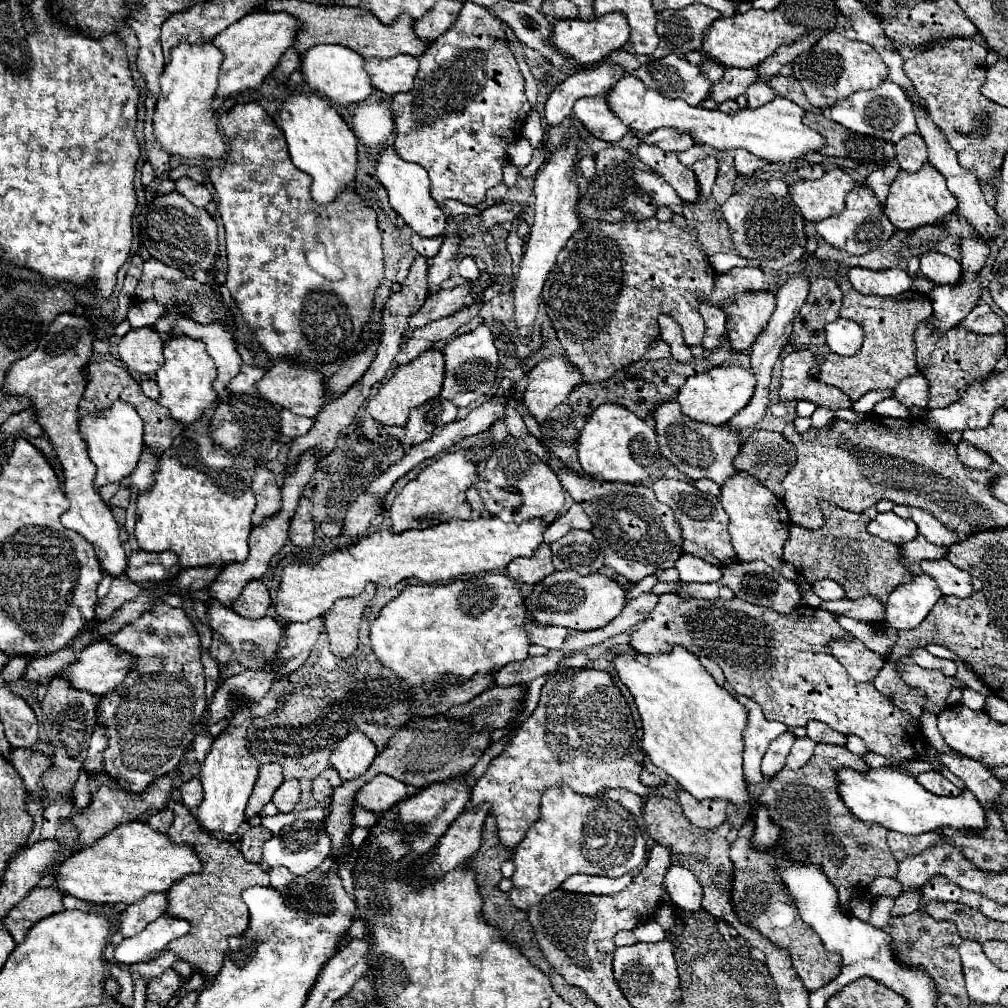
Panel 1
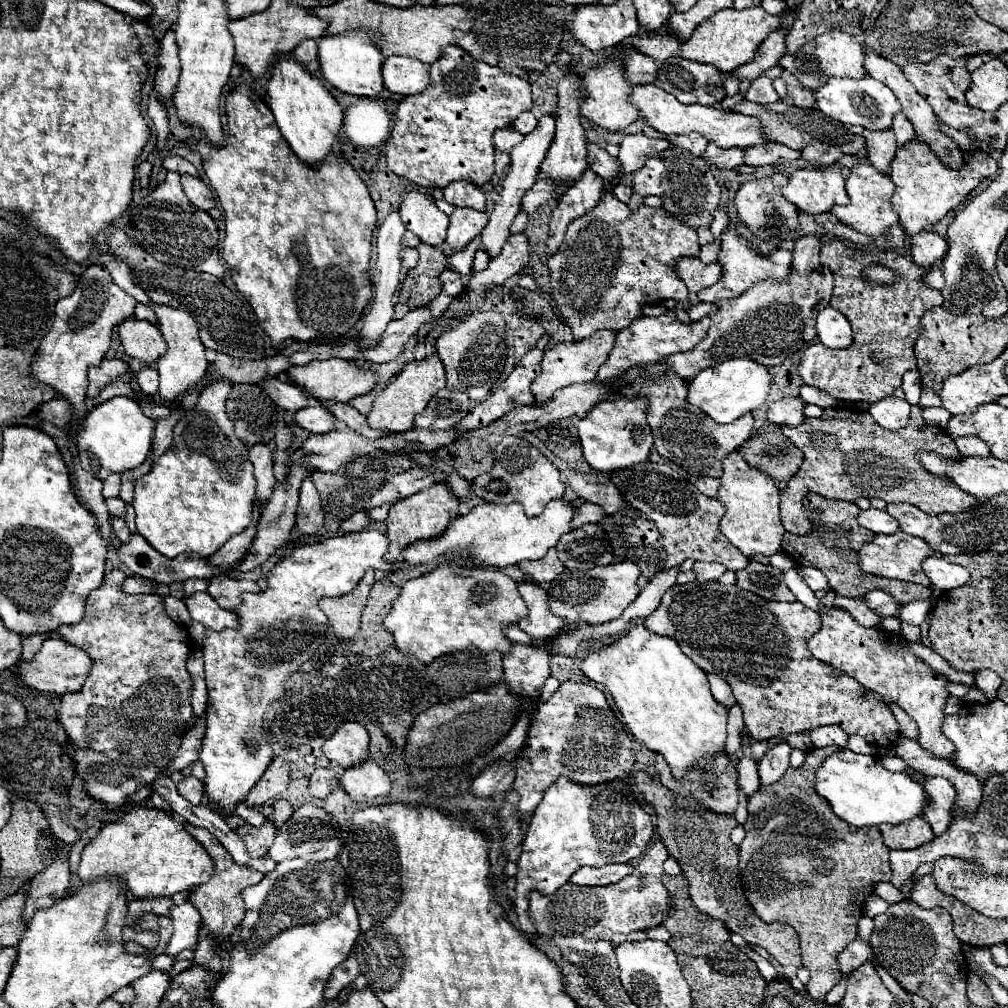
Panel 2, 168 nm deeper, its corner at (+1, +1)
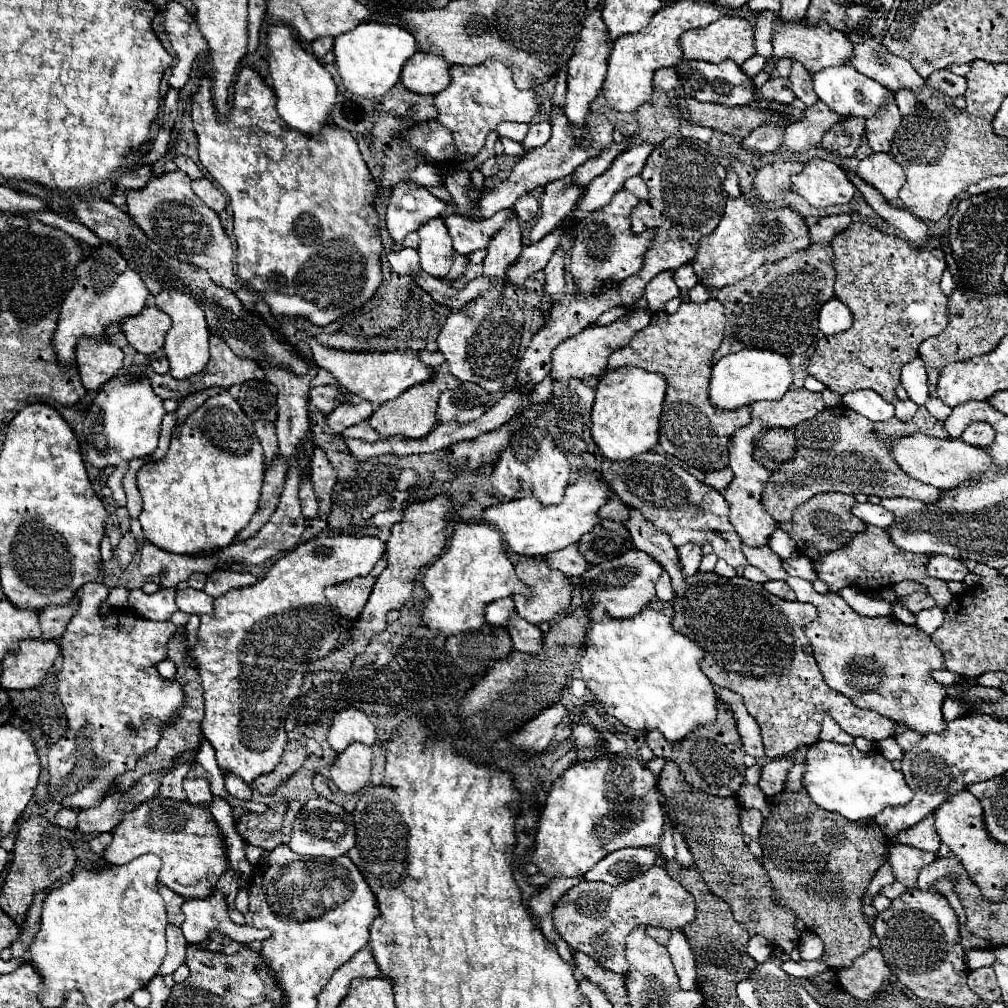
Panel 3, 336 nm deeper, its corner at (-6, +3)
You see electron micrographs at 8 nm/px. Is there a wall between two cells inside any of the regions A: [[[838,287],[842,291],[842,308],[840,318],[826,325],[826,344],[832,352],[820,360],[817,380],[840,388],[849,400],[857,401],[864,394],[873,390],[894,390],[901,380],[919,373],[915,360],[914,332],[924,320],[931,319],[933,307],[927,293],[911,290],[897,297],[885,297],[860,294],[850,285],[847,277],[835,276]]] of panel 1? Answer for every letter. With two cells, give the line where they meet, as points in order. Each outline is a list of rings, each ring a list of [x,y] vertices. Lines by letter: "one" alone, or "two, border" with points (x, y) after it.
A: two, border (840, 317), (852, 319), (862, 328), (863, 341), (857, 352), (851, 355), (831, 353)

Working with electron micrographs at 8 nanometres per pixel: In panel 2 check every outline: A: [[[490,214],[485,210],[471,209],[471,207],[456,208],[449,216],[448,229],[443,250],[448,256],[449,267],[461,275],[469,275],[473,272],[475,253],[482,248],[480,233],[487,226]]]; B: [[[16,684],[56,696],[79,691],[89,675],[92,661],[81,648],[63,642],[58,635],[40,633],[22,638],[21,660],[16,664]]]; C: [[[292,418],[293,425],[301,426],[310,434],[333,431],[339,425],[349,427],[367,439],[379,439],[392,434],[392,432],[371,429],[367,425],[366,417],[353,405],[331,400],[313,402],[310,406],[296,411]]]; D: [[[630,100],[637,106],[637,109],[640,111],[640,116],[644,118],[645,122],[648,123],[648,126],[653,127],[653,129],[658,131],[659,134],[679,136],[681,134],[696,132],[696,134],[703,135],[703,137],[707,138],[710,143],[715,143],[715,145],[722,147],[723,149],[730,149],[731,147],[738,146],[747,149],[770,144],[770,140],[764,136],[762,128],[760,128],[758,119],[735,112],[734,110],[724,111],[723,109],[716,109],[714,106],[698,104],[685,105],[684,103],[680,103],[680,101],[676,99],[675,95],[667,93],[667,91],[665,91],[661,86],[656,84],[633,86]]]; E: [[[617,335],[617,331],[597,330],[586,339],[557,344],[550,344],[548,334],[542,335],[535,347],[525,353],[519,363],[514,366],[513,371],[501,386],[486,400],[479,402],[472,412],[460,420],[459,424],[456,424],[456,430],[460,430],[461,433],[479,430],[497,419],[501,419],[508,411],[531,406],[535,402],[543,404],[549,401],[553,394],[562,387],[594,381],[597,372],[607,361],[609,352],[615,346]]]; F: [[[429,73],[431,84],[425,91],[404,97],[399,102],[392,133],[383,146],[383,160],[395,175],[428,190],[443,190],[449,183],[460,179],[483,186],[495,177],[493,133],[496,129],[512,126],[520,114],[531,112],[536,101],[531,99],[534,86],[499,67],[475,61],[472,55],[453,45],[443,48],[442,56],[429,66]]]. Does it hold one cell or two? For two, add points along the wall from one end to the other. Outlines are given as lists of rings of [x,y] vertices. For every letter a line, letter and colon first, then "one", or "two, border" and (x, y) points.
A: two, border (479, 236), (472, 239), (463, 248), (447, 255)
B: two, border (51, 633), (31, 659), (21, 659)
C: two, border (318, 403), (324, 406), (339, 424)
D: one
E: two, border (550, 344), (545, 349), (539, 363), (539, 371), (530, 384), (531, 393), (536, 401)
F: one

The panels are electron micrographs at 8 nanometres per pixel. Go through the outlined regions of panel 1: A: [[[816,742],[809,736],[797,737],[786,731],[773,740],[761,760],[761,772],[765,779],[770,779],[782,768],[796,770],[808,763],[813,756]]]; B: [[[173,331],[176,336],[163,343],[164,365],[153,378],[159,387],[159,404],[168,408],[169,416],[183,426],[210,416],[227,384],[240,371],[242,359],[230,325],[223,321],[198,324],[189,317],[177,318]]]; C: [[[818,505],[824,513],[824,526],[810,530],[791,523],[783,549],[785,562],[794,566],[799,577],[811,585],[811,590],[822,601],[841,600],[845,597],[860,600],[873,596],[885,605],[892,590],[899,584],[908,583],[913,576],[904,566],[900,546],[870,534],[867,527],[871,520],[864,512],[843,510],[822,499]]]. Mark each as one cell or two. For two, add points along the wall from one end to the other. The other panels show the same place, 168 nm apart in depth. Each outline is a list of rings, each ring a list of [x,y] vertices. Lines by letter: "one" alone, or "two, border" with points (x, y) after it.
A: two, border (797, 737), (785, 757), (785, 766)
B: two, border (176, 335), (185, 334), (203, 343), (216, 366), (213, 388), (219, 396)
C: two, border (811, 585), (816, 580), (824, 578), (833, 579), (844, 590), (845, 596)

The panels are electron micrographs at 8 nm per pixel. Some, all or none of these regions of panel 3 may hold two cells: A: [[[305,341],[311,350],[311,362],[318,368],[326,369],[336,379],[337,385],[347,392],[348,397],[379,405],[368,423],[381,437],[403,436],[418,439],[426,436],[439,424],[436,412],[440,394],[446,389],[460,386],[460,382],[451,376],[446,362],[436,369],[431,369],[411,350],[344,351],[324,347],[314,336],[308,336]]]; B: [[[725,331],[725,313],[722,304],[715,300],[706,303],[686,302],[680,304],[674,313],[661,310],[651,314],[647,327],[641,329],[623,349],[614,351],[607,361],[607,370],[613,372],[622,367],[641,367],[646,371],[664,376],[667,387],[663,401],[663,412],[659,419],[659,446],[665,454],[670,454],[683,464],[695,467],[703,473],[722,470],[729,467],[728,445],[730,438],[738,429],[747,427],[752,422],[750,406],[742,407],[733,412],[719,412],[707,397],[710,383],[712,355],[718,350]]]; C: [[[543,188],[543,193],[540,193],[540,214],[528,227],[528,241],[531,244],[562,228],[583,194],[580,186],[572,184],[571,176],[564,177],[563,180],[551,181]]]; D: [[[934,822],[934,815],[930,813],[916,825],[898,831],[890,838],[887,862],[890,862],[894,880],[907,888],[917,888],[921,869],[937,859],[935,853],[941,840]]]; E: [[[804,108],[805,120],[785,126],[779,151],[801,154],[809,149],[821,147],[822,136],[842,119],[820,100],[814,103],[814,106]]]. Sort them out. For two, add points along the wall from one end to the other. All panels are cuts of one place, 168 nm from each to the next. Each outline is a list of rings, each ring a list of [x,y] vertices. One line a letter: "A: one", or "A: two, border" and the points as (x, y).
A: two, border (433, 369), (432, 375), (427, 380), (412, 384), (398, 396), (386, 400), (379, 406)
B: one
C: one
D: two, border (891, 844), (908, 844), (922, 850), (929, 850), (934, 854)
E: one

